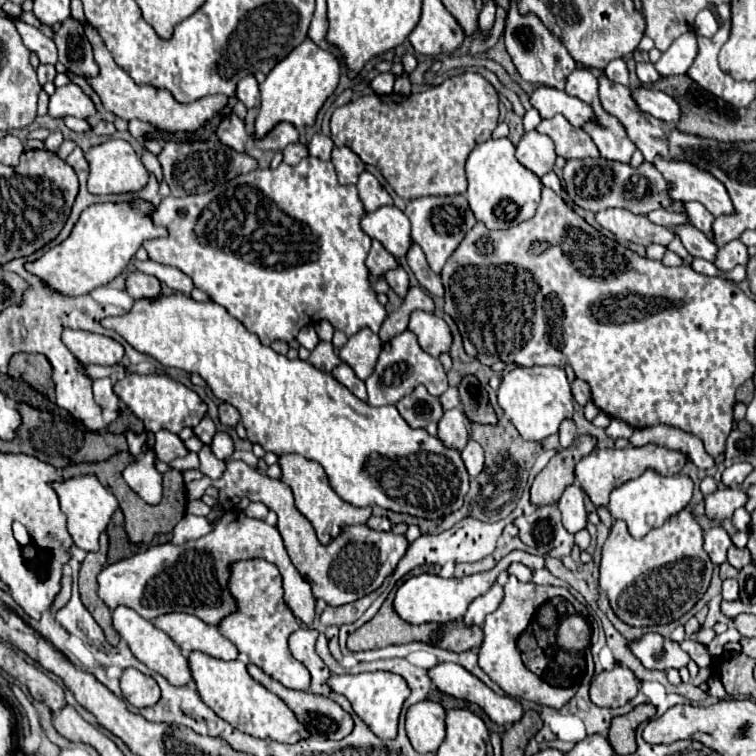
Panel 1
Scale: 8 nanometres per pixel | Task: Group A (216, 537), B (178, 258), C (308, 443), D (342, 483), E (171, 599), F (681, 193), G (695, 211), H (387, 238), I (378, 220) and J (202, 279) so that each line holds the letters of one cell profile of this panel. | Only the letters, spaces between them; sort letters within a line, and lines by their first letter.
A E
B J
C D
F
G
H I

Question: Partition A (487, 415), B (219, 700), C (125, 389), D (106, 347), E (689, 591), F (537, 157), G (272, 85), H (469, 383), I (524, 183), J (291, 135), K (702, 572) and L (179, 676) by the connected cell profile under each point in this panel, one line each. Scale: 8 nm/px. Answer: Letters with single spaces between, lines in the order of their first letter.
A H
B
C
D
E K
F
G
I
J
L

